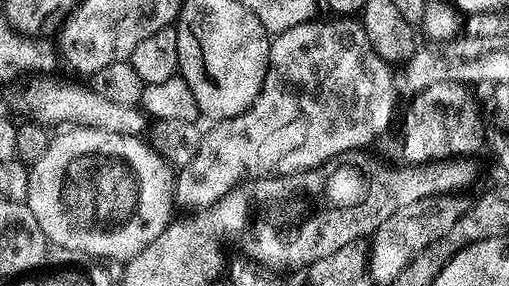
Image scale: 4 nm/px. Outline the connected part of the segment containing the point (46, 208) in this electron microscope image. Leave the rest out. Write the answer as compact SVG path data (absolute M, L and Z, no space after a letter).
M103 127L68 128L65 133L57 132L53 136L46 155L42 155L42 159L38 159L38 163L34 163L28 170L28 210L34 219L38 219L38 227L42 227L51 244L82 251L90 259L127 263L131 257L154 243L154 239L158 239L158 235L162 235L162 231L173 220L173 166L163 161L151 144L140 137L118 135Z

